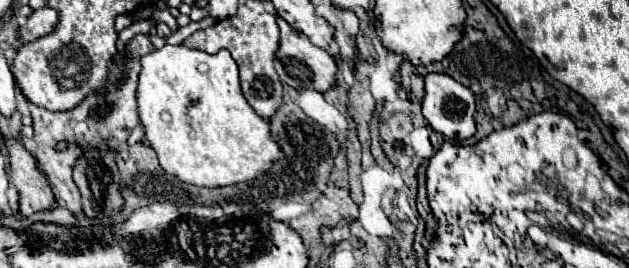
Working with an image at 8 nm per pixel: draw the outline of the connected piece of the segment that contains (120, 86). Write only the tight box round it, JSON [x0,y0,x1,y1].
[30,35,154,219]

